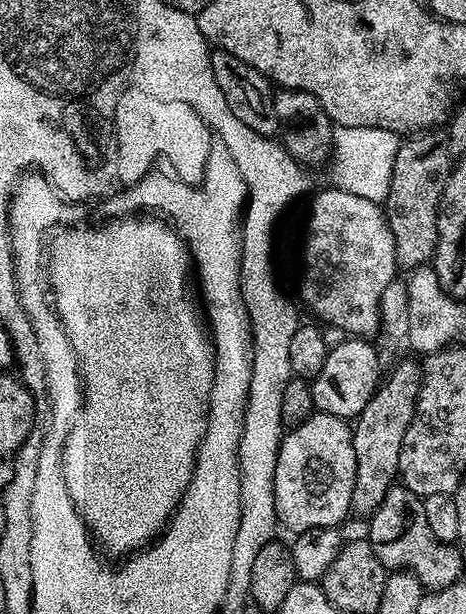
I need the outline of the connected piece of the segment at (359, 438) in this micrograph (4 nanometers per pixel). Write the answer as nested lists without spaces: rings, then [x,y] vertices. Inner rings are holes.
[[[401,361],[377,386],[375,395],[363,407],[352,426],[355,447],[355,487],[351,491],[352,512],[362,519],[372,517],[383,503],[383,495],[398,480],[399,447],[403,447],[403,435],[411,425],[421,390],[422,366],[413,361]]]

